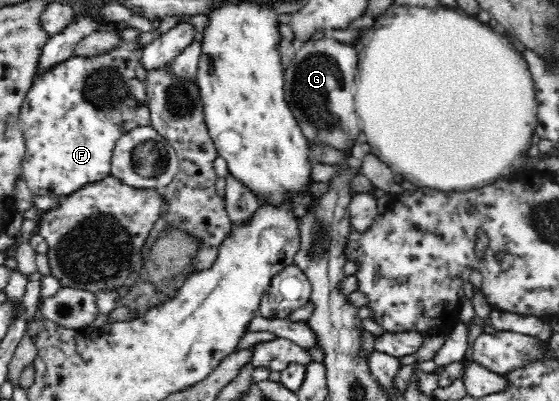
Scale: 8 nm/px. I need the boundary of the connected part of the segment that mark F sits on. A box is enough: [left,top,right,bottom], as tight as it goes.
[18,47,151,199]

